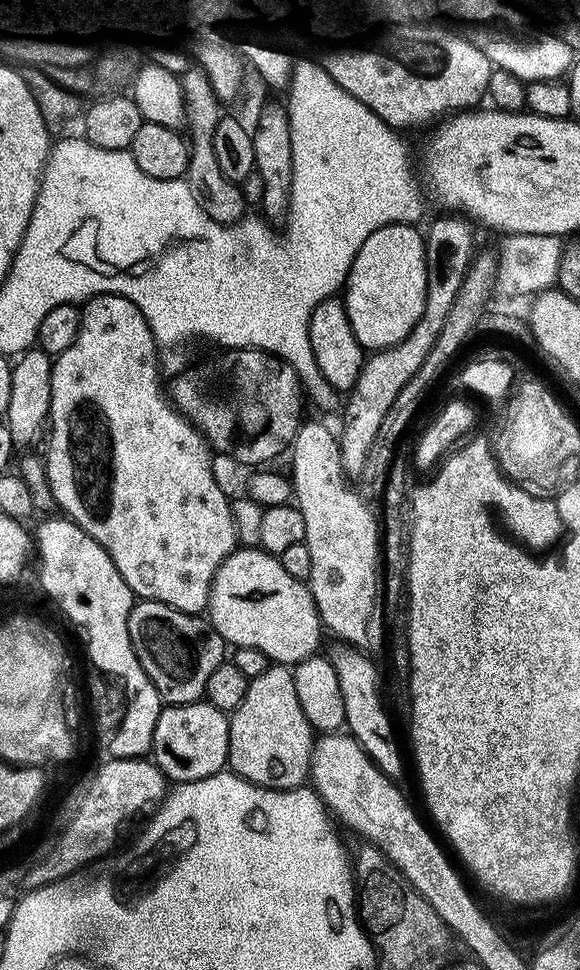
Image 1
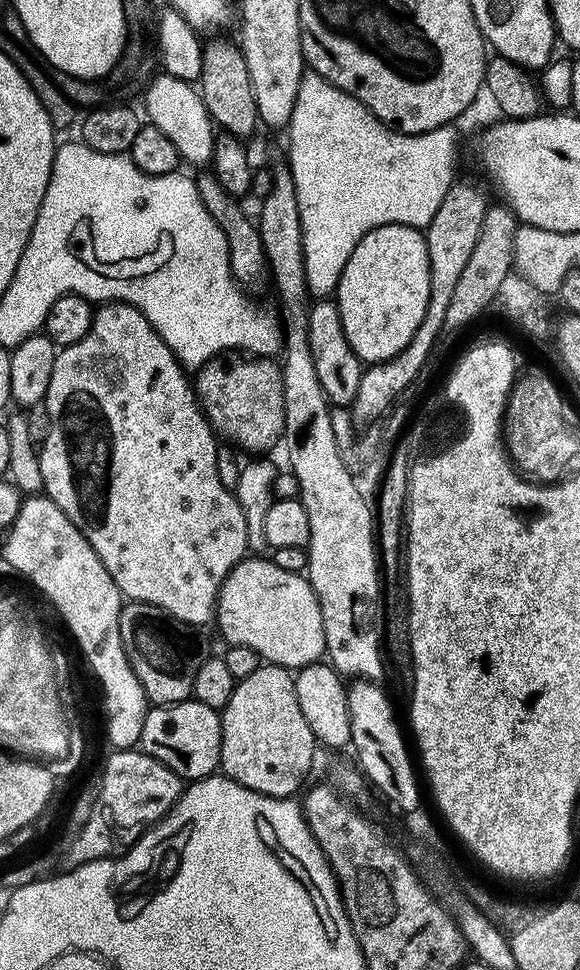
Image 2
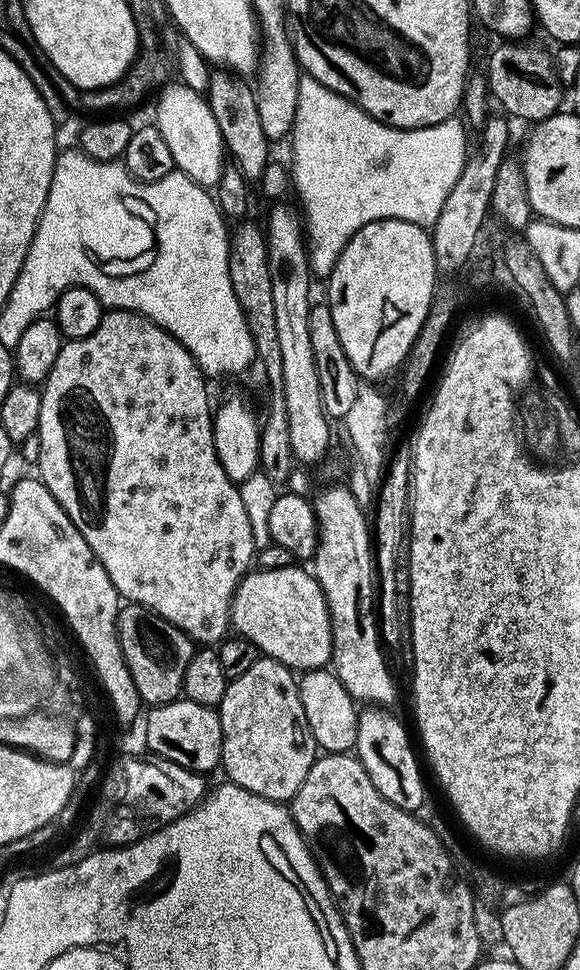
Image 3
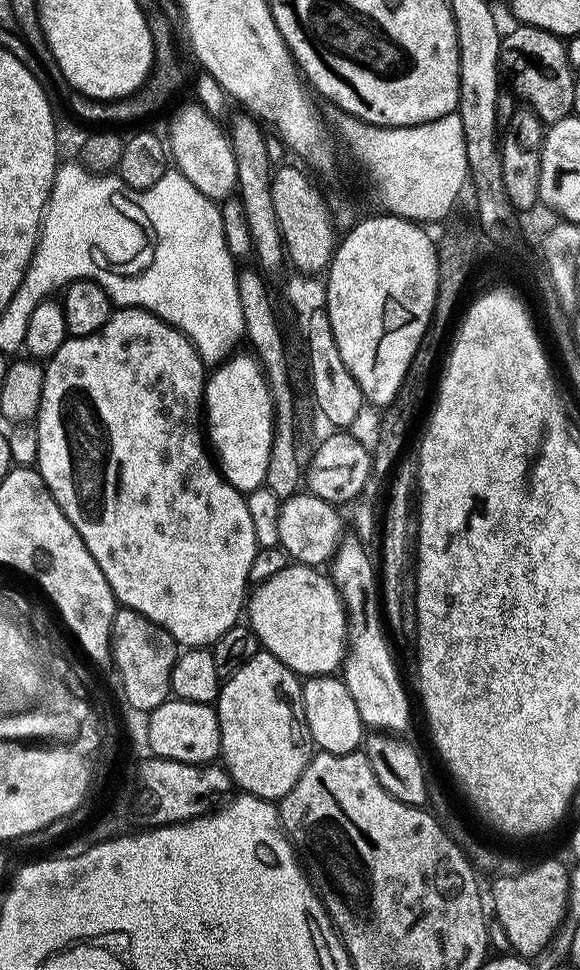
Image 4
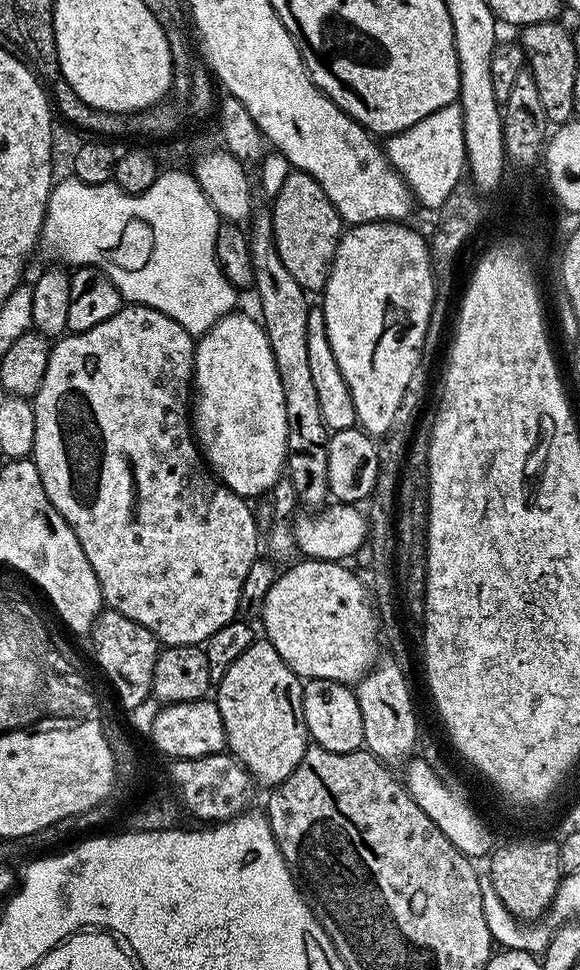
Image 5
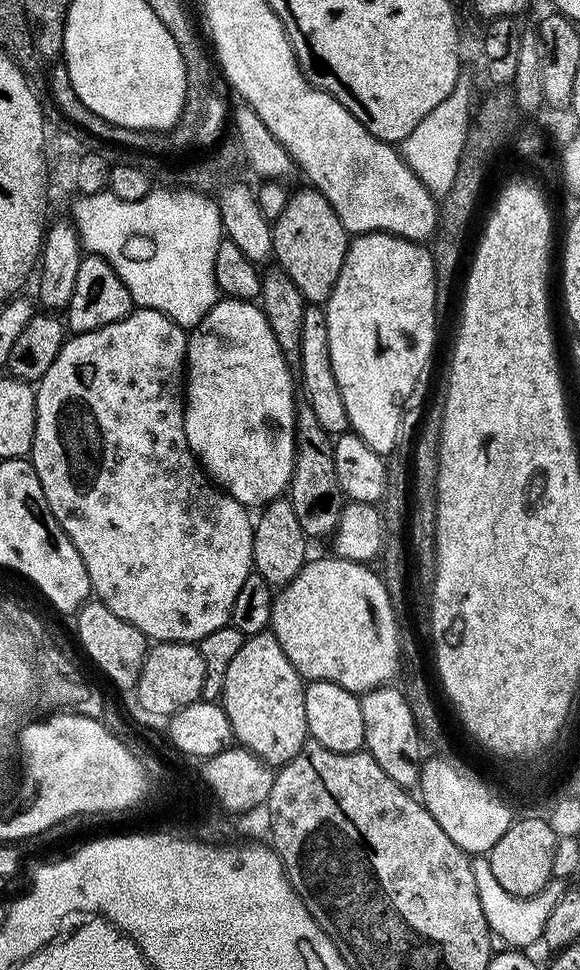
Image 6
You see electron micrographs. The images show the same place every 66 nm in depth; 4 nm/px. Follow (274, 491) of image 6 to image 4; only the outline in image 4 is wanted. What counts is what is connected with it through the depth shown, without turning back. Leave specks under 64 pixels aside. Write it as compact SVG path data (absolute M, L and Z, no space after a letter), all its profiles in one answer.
M229 355L207 373L202 409L206 421L206 440L214 453L220 475L230 482L230 486L245 494L264 487L276 417L276 411L272 408L272 391L268 388L264 370L255 355L247 355Z

